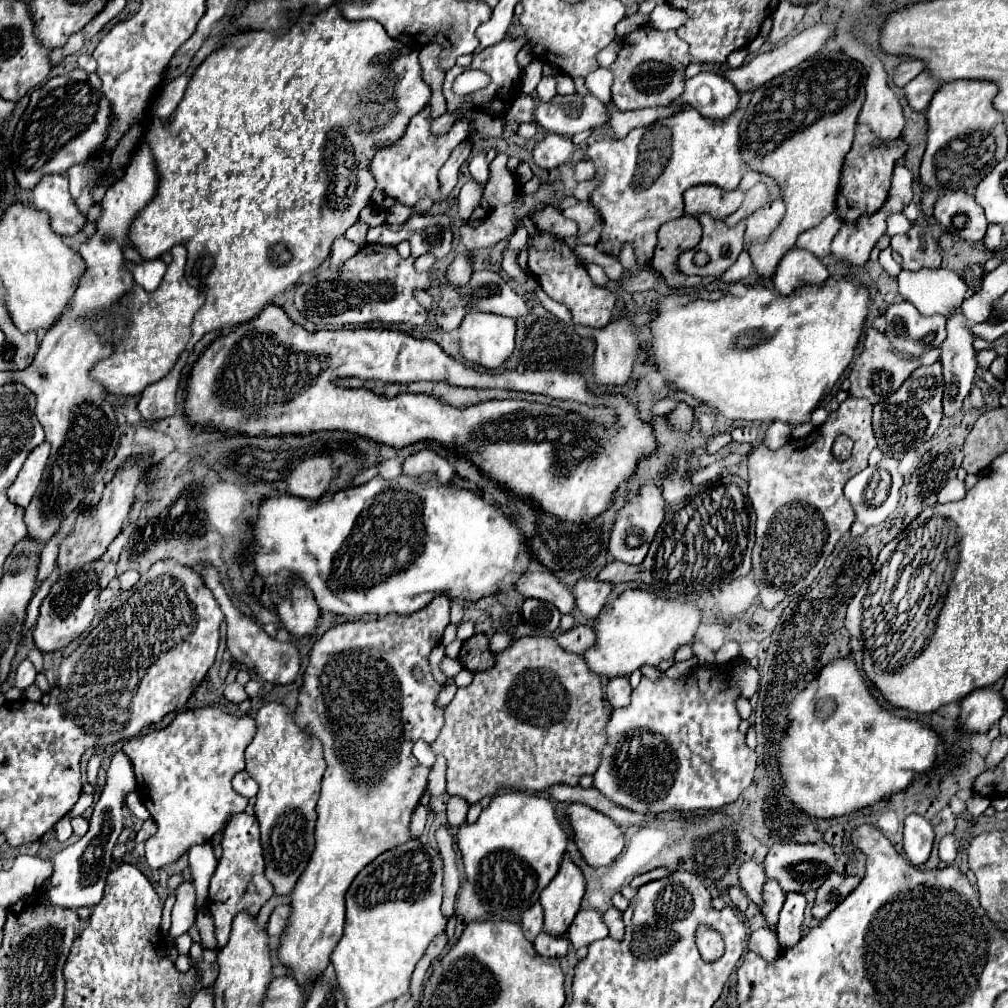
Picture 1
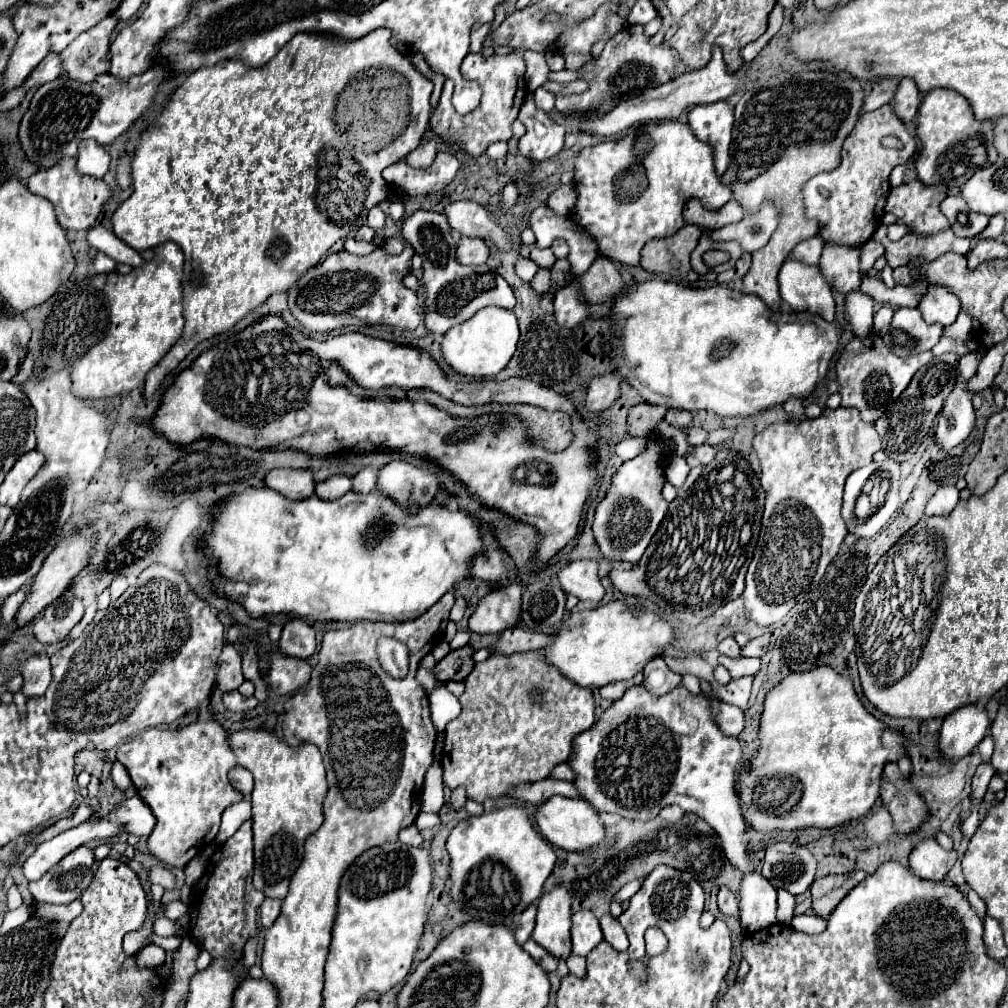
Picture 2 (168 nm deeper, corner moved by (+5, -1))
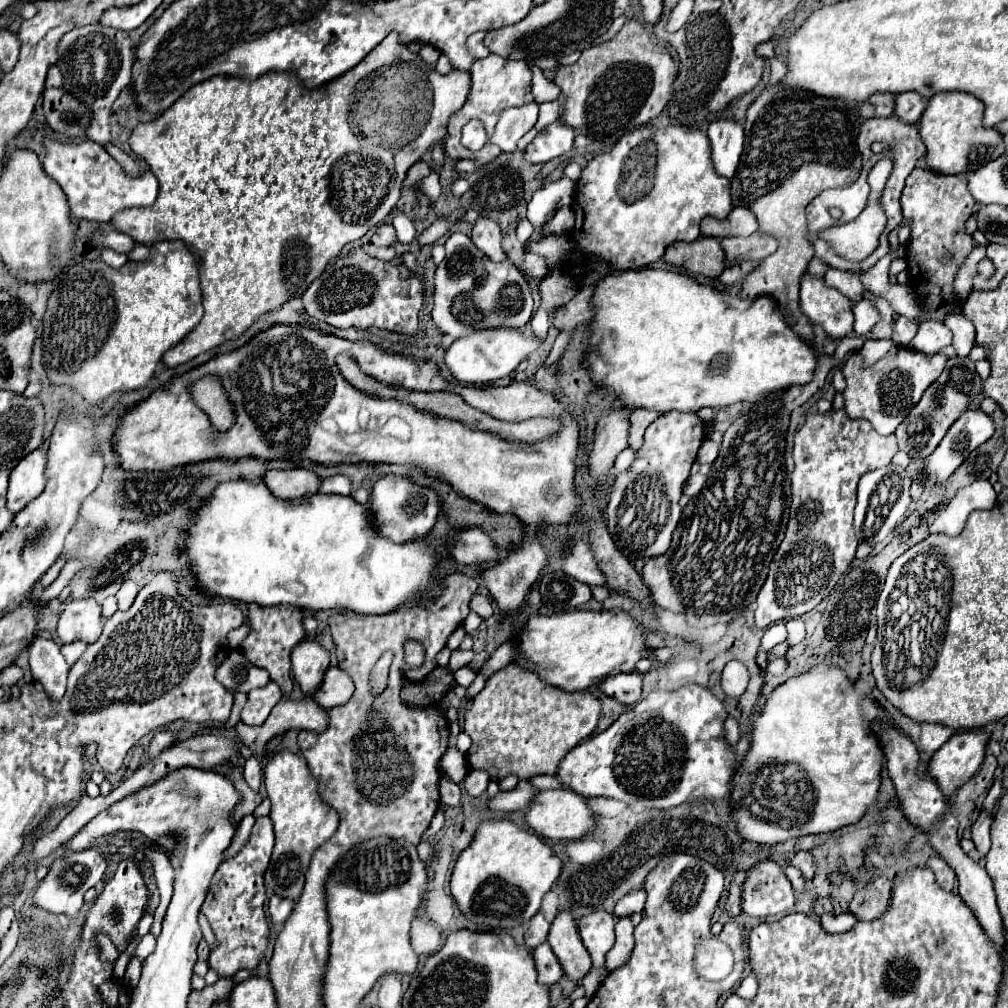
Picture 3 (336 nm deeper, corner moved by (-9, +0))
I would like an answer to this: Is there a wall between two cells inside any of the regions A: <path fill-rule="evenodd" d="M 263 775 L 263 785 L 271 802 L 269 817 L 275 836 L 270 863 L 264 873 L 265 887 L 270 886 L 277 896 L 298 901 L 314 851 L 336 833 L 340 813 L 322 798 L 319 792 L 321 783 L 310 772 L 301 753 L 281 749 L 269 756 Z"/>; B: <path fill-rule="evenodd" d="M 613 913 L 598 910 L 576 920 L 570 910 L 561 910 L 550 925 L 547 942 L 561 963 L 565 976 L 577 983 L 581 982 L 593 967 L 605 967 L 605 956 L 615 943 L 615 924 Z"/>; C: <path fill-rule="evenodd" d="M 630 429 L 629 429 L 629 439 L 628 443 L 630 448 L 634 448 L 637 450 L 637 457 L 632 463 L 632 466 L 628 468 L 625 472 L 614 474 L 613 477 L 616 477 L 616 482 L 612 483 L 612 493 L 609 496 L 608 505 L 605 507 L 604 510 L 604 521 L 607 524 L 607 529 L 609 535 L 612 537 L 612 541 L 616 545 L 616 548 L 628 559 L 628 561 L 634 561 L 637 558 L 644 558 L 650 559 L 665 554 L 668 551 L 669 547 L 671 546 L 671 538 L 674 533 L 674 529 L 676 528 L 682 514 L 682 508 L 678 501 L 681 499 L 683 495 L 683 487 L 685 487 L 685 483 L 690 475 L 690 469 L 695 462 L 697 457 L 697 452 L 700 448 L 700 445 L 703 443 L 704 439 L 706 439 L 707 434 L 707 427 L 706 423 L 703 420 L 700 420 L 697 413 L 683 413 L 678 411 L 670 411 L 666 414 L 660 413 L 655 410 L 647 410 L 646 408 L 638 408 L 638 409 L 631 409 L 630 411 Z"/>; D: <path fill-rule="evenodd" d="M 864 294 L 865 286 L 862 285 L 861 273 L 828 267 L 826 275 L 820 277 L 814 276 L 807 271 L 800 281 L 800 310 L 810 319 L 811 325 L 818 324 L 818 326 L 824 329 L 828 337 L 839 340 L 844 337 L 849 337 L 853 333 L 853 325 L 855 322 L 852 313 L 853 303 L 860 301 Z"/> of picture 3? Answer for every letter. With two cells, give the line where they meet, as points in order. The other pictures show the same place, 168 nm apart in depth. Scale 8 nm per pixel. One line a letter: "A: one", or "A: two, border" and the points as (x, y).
A: one
B: two, border (577, 920), (579, 937), (589, 954), (593, 966)
C: two, border (663, 414), (645, 430), (641, 446), (638, 450)
D: two, border (823, 276), (828, 285), (843, 293), (852, 303)

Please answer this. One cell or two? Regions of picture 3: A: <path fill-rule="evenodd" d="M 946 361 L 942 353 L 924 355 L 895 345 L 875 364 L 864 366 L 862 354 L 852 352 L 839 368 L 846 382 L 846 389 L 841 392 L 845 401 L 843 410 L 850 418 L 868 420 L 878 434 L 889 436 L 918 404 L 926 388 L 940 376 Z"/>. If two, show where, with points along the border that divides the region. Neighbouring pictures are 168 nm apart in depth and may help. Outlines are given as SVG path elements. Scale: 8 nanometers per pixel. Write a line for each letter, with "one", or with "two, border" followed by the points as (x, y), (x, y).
A: one

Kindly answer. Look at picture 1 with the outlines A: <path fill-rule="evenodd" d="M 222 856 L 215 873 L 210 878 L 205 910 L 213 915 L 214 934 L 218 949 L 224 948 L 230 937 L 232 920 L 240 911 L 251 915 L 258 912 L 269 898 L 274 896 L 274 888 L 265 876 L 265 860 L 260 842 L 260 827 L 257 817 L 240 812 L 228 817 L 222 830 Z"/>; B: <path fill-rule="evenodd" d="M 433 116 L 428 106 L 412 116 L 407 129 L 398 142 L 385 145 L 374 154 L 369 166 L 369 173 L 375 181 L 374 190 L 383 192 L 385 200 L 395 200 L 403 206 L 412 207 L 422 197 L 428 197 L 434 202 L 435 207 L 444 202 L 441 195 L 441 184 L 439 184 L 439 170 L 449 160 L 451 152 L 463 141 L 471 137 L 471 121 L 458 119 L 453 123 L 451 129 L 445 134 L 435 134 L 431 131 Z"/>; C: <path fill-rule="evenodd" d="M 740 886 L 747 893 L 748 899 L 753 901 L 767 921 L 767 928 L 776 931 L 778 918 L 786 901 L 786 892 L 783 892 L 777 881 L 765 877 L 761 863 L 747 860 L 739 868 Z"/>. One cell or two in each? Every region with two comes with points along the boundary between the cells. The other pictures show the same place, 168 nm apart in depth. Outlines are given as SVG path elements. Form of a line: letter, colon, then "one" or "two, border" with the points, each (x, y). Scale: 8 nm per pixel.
A: one
B: one
C: two, border (767, 878), (763, 887), (761, 911)

